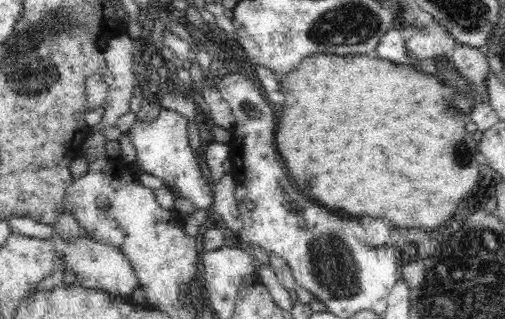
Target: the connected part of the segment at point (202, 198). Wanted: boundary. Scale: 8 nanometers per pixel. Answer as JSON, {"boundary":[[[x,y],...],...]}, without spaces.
{"boundary":[[[162,107],[157,119],[150,122],[136,120],[127,134],[137,150],[136,161],[142,171],[163,180],[167,188],[171,187],[173,195],[187,197],[199,209],[211,209],[214,201],[213,184],[203,178],[199,162],[189,146],[187,123],[183,115]]]}

